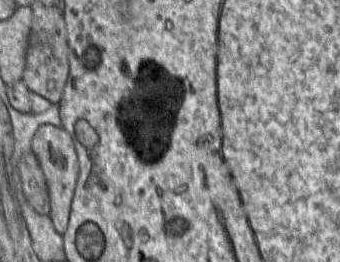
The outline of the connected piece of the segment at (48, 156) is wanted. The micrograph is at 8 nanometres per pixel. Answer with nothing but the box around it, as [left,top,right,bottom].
[31,124,79,235]

